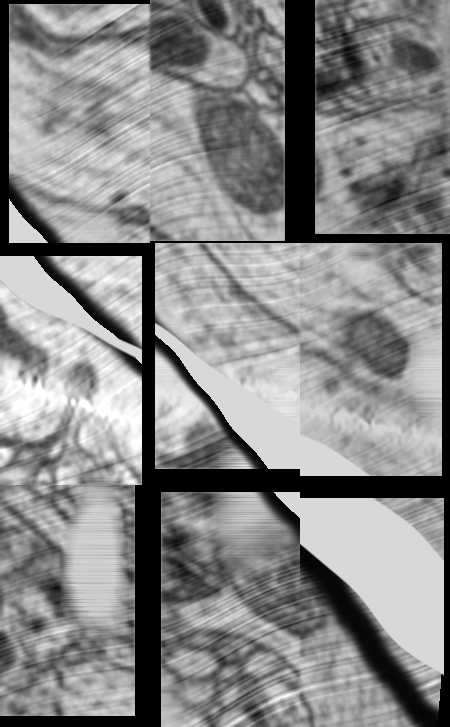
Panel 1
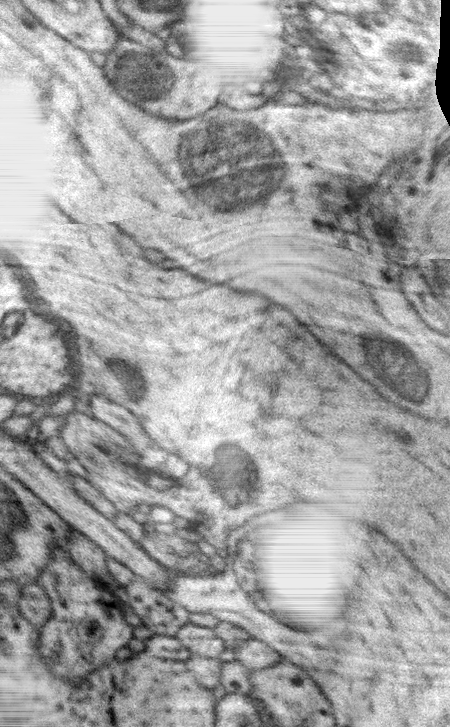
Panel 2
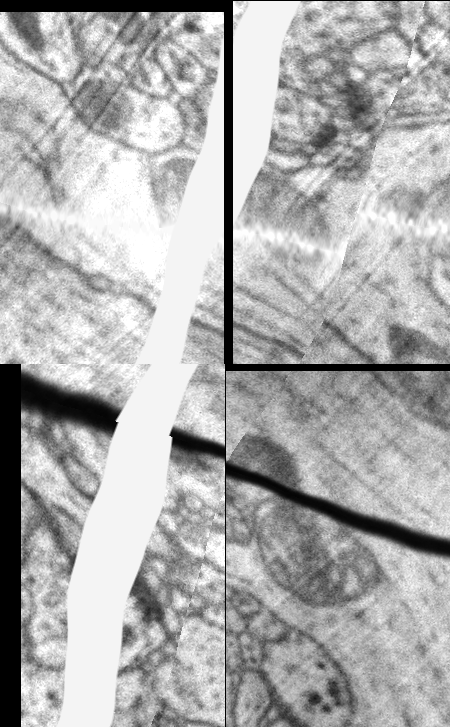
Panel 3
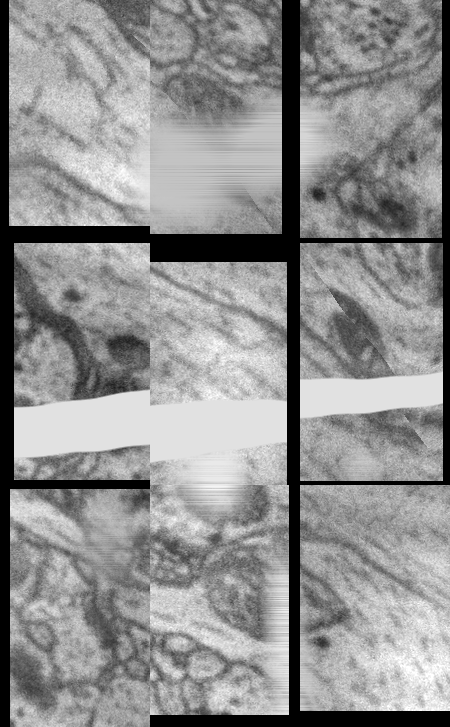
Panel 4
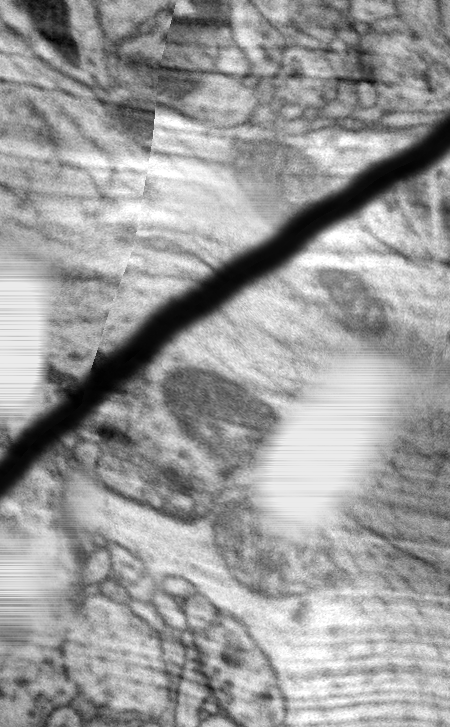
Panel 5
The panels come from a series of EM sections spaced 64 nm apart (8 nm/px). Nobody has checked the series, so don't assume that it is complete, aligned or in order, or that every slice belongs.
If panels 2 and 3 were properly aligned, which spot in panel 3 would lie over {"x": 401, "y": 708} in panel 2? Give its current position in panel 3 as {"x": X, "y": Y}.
{"x": 425, "y": 678}

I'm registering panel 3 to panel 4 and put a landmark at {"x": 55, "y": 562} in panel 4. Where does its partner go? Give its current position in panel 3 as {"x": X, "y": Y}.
{"x": 30, "y": 506}

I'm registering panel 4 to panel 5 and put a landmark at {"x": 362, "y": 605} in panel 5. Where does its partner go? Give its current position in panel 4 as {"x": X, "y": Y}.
{"x": 376, "y": 647}

